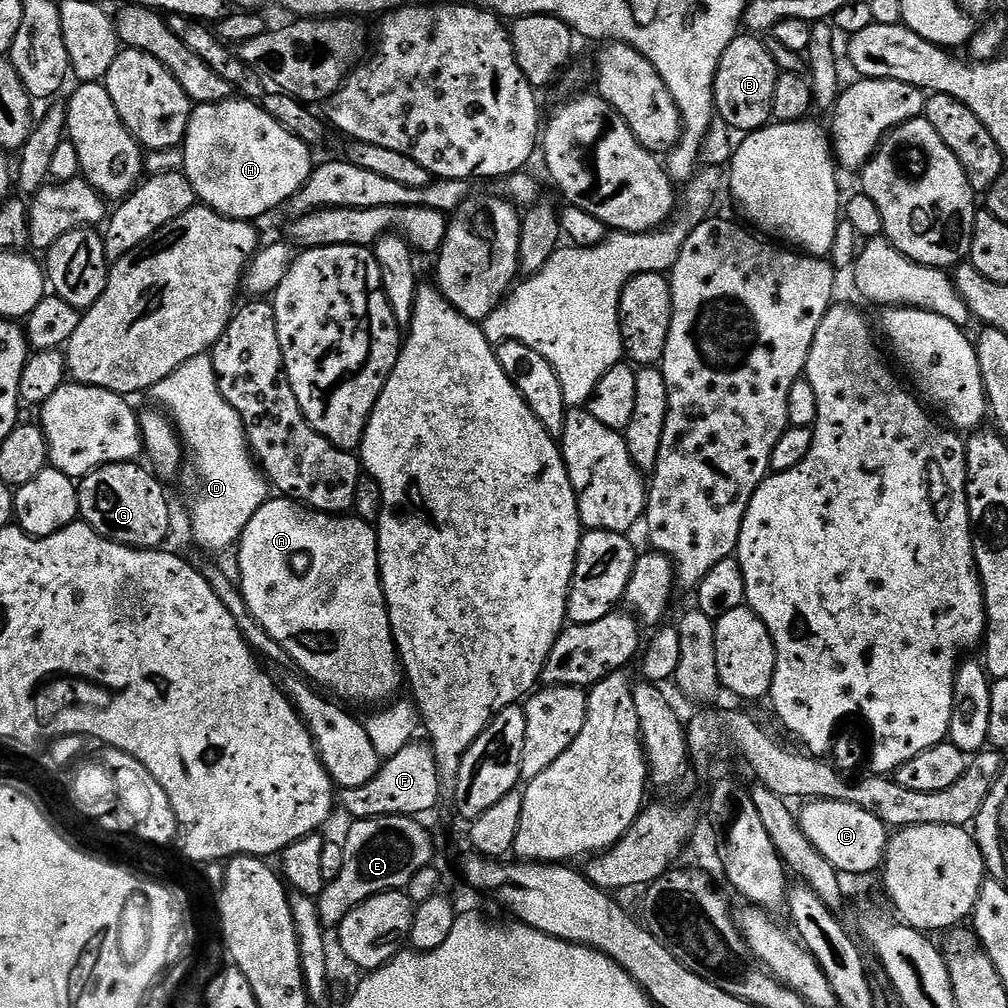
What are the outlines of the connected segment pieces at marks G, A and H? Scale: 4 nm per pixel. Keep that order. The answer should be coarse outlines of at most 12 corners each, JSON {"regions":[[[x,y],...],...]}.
{"regions":[[[139,463],[79,481],[79,519],[128,548],[172,528],[165,485]],[[270,498],[238,587],[287,659],[402,688],[377,529]],[[243,98],[197,104],[196,199],[259,221],[297,196],[313,149]]]}

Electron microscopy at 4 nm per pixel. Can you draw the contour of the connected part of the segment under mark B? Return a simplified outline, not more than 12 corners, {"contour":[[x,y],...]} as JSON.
{"contour":[[737,35],[712,84],[739,134],[772,120],[780,73],[763,39]]}

